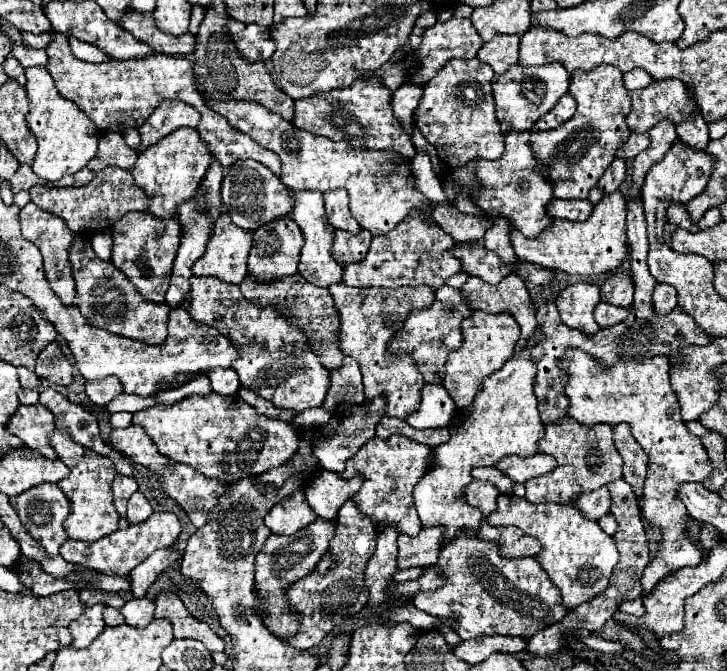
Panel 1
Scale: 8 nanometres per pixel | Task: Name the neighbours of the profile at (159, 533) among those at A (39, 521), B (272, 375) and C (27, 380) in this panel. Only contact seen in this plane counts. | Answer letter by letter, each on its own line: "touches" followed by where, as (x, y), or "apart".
A: touches (61, 545)
B: apart
C: apart

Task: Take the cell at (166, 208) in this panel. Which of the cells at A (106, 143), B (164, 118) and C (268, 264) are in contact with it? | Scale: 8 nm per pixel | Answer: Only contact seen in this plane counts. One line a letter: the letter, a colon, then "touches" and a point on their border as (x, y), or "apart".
A: touches (135, 162)
B: touches (166, 135)
C: apart

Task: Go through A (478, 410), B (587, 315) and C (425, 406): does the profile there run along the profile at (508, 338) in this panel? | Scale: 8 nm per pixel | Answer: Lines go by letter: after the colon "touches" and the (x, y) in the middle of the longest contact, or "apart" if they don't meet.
A: touches (484, 379)
B: apart
C: touches (449, 395)

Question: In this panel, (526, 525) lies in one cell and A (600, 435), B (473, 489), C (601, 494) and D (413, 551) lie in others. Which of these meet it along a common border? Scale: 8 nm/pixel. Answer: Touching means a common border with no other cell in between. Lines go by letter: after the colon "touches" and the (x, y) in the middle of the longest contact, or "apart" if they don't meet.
A: touches (546, 502)
B: touches (494, 506)
C: touches (584, 513)
D: apart

